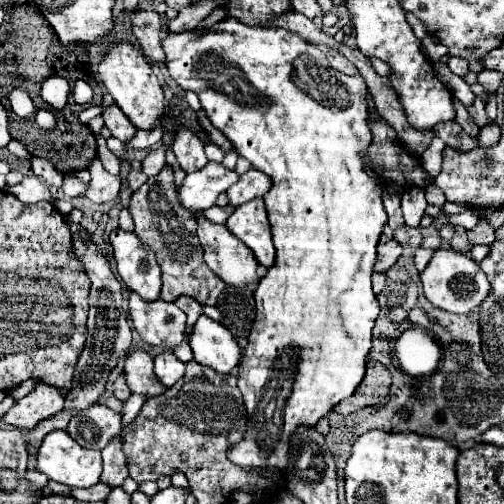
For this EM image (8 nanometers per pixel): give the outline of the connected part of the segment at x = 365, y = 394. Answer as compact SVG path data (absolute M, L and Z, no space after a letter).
M373 361L367 365L367 373L365 373L363 381L359 383L359 387L355 389L355 393L351 397L343 399L335 407L335 411L339 415L349 415L363 407L377 405L387 397L389 387L391 387L391 373L387 371L387 367Z

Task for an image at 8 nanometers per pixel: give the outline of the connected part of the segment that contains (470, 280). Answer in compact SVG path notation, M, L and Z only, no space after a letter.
M451 249L435 251L427 269L421 273L421 283L423 283L425 297L435 307L439 307L443 311L451 311L451 313L471 313L471 311L479 309L481 301L489 293L489 281L485 277L485 273L481 271L479 263L475 263L471 257L451 251Z

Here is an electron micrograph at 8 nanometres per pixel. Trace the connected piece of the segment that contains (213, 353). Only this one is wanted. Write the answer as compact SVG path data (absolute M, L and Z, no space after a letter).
M205 315L195 323L189 345L195 351L195 361L217 373L231 373L241 361L237 339L221 323L215 323Z

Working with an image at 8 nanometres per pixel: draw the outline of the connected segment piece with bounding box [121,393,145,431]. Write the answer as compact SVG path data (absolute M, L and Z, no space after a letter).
M131 395L127 401L125 401L125 405L123 405L123 413L121 413L121 421L123 421L123 427L121 427L121 431L135 419L135 415L141 411L141 407L143 407L143 403L145 403L145 397L139 397L139 395Z

